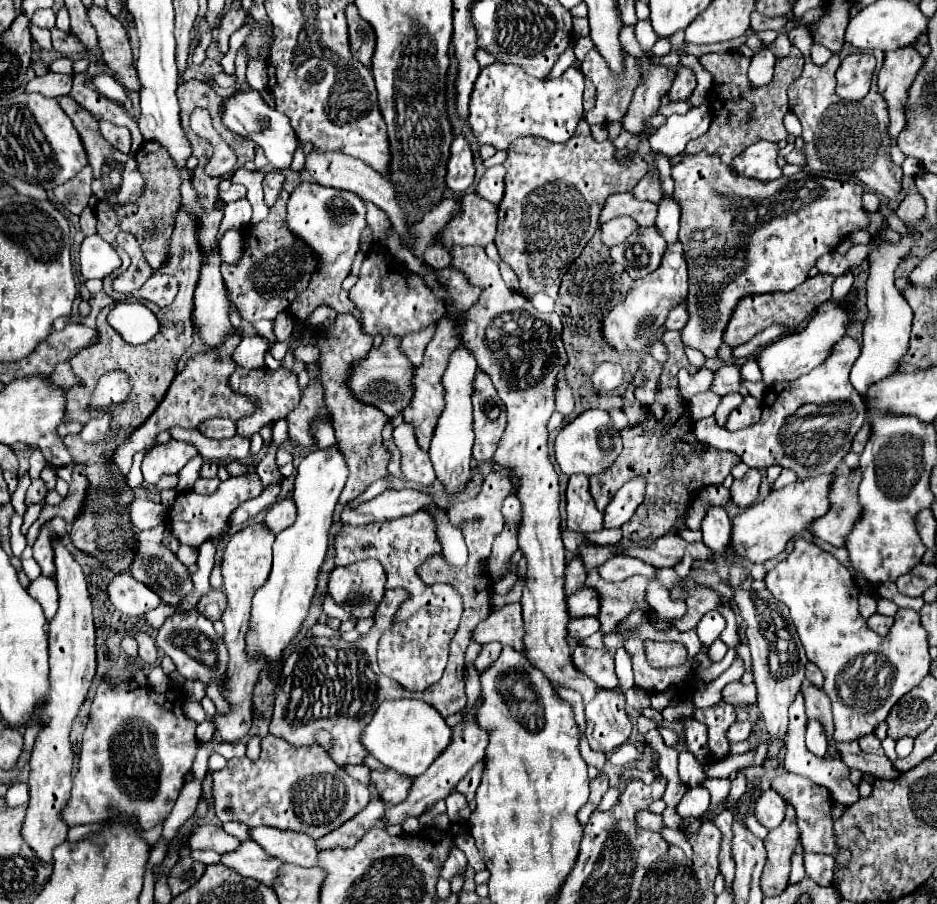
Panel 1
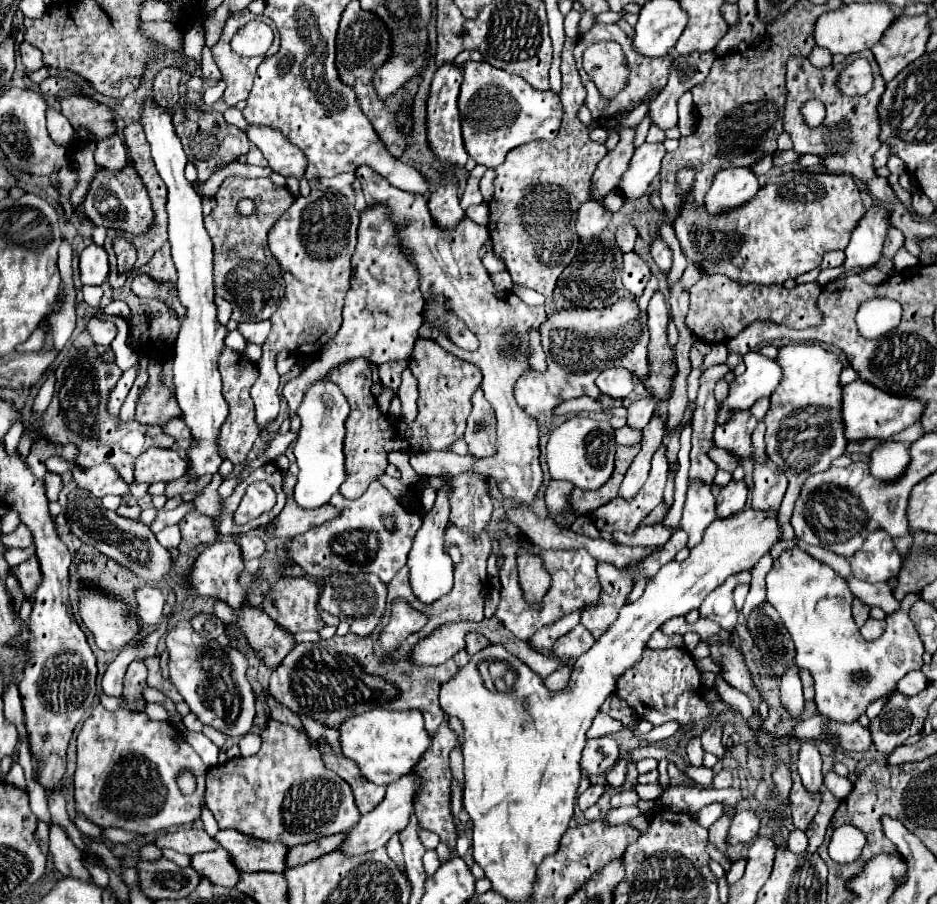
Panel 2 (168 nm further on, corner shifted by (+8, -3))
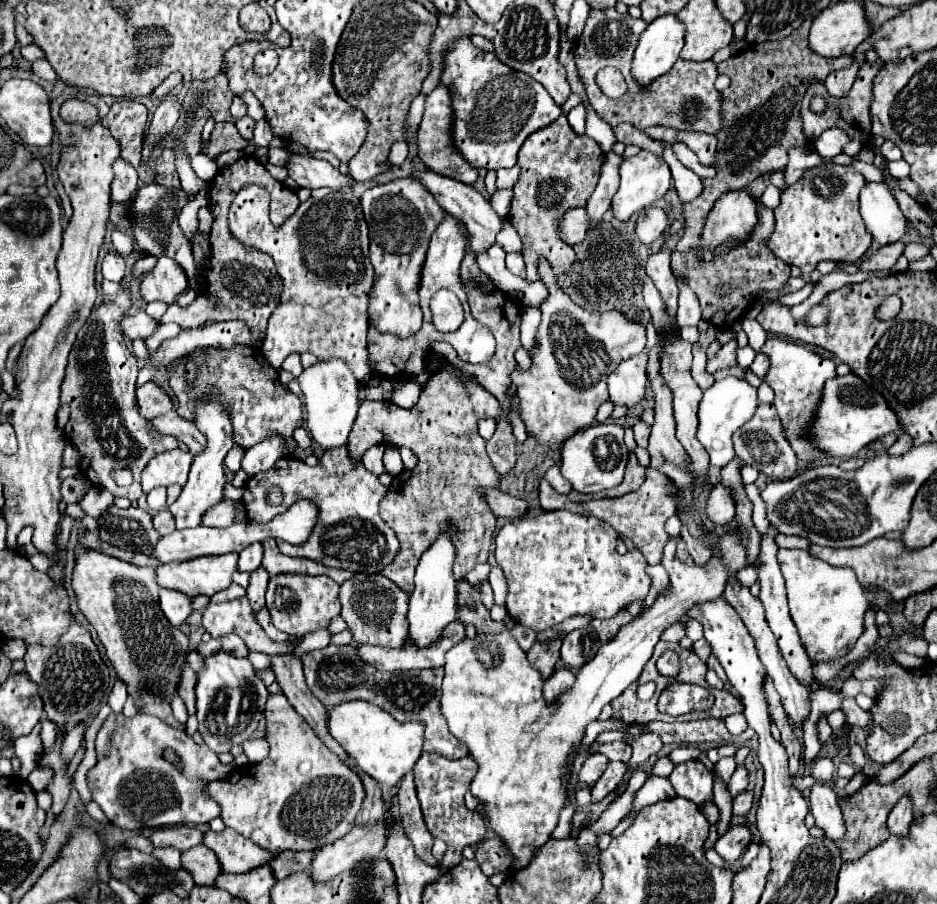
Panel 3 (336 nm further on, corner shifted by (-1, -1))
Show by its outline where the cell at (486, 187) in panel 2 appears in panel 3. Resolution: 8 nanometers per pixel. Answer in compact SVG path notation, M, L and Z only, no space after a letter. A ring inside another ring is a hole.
M514 165L512 169L498 169L498 179L496 179L496 187L498 189L512 189L512 185L516 183L518 175L520 175L520 167Z

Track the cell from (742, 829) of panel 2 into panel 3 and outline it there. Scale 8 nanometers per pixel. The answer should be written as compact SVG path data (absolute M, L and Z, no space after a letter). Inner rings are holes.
M748 823L730 825L730 829L716 841L714 849L728 861L734 863L738 857L742 857L744 849L752 843L752 831Z

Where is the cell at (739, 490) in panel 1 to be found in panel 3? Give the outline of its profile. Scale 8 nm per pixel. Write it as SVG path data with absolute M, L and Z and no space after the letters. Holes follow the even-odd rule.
M722 483L714 485L710 491L706 515L712 523L720 527L728 527L734 521L736 503L732 503L732 491L728 491L728 487L724 487Z

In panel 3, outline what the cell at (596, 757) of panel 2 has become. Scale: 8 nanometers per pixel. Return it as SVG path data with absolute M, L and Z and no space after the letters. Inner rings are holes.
M602 753L590 755L584 761L584 765L582 765L580 773L578 773L580 781L582 783L588 783L588 787L592 787L596 783L596 779L600 779L600 775L602 775L602 771L604 771L606 765L608 765L608 757L606 755L602 755Z

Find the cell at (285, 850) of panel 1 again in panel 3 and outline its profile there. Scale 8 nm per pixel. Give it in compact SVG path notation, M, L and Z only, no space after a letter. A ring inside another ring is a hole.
M226 827L220 833L206 831L204 845L218 855L220 865L226 873L252 871L252 867L262 867L268 865L272 859L276 859L276 855L264 851L262 847L256 847L256 843L244 839L230 827Z

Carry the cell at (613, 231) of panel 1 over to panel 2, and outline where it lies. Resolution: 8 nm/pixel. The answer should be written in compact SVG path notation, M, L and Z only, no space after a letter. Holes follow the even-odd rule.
M627 225L627 227L623 227L623 229L617 231L617 245L621 247L623 253L633 251L635 241L637 241L637 235L639 235L639 231L633 225Z

